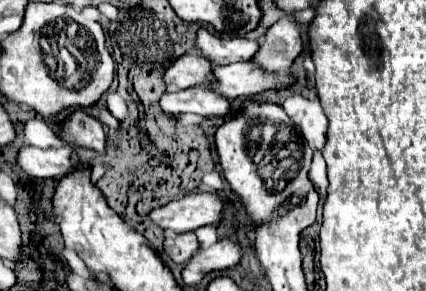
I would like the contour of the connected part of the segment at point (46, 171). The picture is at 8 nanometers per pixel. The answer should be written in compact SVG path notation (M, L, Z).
M20 147L16 155L16 165L34 179L56 179L64 173L74 169L70 155L74 149L60 147L60 149L38 149L38 147Z

